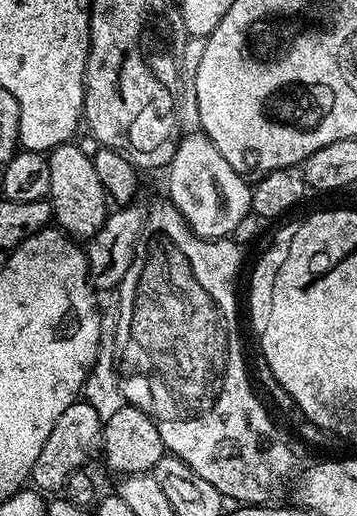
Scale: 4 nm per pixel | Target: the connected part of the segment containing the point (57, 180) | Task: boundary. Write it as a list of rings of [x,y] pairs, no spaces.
[[[68,143],[50,150],[46,159],[49,163],[49,200],[54,224],[75,239],[94,237],[99,228],[107,222],[109,198],[101,179],[97,179],[97,167],[93,167],[89,153],[78,149],[75,143]]]

